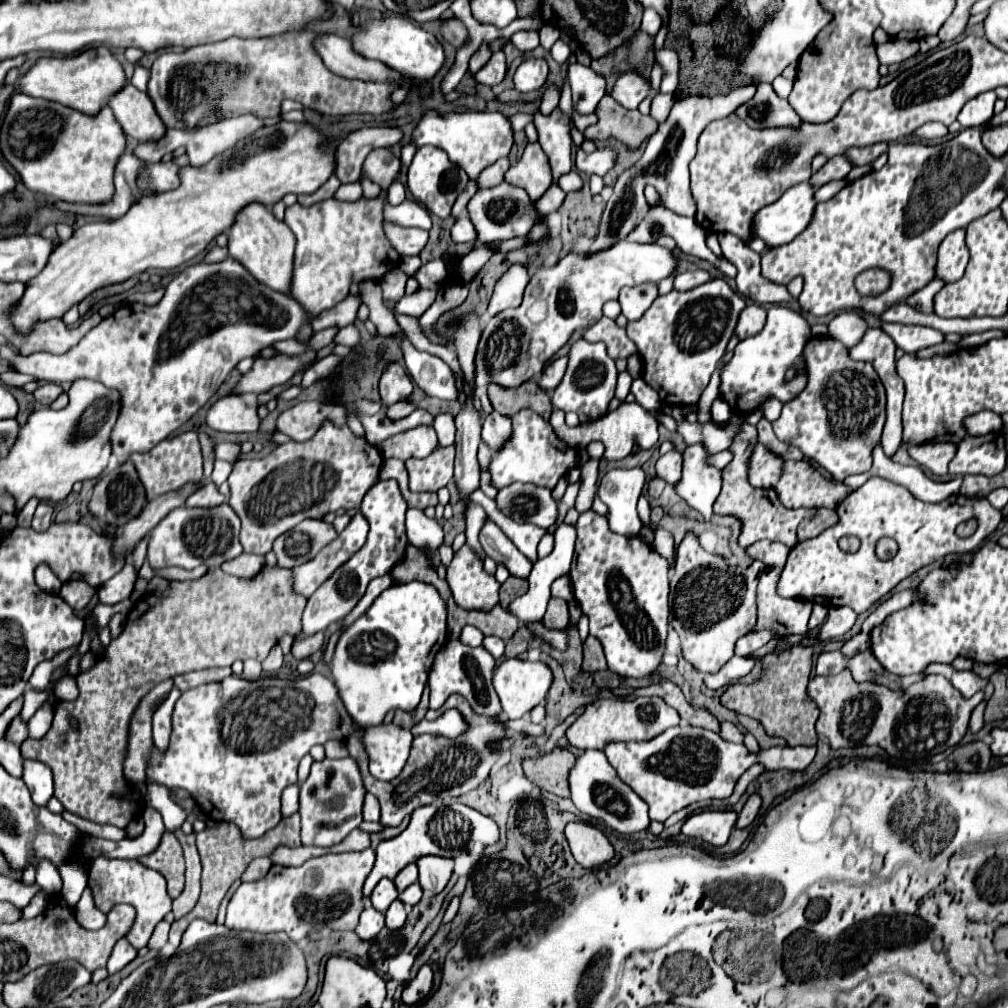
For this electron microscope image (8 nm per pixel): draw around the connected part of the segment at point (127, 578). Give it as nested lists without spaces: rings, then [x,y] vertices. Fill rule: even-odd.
[[[127,562],[121,572],[117,572],[111,580],[107,580],[107,582],[99,588],[99,602],[117,604],[117,602],[129,598],[129,594],[133,592],[133,582],[135,582],[135,578],[137,578],[137,572],[135,572],[135,568]]]

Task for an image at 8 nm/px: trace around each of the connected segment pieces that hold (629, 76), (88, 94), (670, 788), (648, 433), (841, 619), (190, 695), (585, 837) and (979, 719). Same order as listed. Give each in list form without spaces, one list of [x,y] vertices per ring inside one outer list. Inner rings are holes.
[[[627,70],[617,78],[609,96],[615,98],[623,108],[633,110],[645,96],[649,96],[649,92],[651,92],[651,82],[645,76],[641,76],[641,72]]]
[[[93,46],[77,56],[37,58],[33,66],[17,78],[17,92],[33,98],[53,100],[83,114],[97,114],[97,110],[107,104],[105,98],[109,98],[109,94],[113,94],[113,90],[117,90],[121,82],[125,82],[125,72],[121,64],[105,46]]]
[[[683,724],[681,728],[679,728],[679,726],[667,728],[663,734],[655,736],[655,738],[651,738],[651,740],[643,740],[643,742],[607,742],[603,752],[605,752],[607,760],[609,760],[609,764],[615,768],[617,776],[619,776],[637,796],[641,796],[641,798],[647,802],[647,806],[649,806],[649,818],[651,818],[651,820],[659,820],[659,822],[663,822],[663,820],[669,818],[673,812],[677,812],[677,810],[681,810],[681,808],[685,808],[685,806],[689,806],[689,804],[693,804],[693,802],[701,802],[701,800],[709,800],[709,798],[729,798],[731,792],[733,792],[733,786],[735,786],[737,778],[739,778],[749,766],[753,766],[753,764],[763,764],[767,770],[777,770],[777,768],[785,768],[785,770],[805,770],[805,768],[811,764],[811,760],[815,758],[815,746],[795,746],[795,748],[775,746],[775,748],[769,748],[769,750],[763,750],[763,748],[761,748],[761,750],[755,754],[755,752],[749,752],[749,750],[745,748],[745,744],[727,742],[727,740],[723,740],[723,738],[721,738],[719,734],[715,734],[715,732],[709,732],[709,730],[703,730],[703,728],[695,728],[695,726],[689,726],[689,724]]]
[[[621,402],[621,406],[617,410],[605,414],[593,422],[580,423],[576,427],[567,426],[563,416],[565,414],[561,410],[553,410],[553,414],[549,418],[553,430],[557,430],[561,434],[561,438],[565,438],[565,442],[569,442],[571,446],[579,446],[579,448],[585,448],[589,442],[603,442],[607,460],[621,460],[635,450],[649,450],[657,444],[657,438],[659,438],[659,432],[657,432],[659,424],[657,424],[655,416],[649,410],[645,410],[639,402]]]
[[[831,606],[827,615],[827,622],[821,626],[819,640],[833,640],[841,638],[849,628],[854,625],[857,614],[848,606],[834,607]]]
[[[309,674],[301,680],[281,680],[267,676],[259,680],[245,680],[227,676],[221,682],[201,684],[185,690],[175,702],[171,714],[171,736],[165,752],[151,748],[147,762],[145,782],[129,784],[127,800],[143,802],[149,784],[161,784],[167,788],[181,788],[191,794],[195,804],[205,816],[217,822],[233,822],[243,838],[259,838],[281,820],[281,792],[287,784],[297,782],[299,760],[309,754],[313,744],[325,744],[327,740],[345,740],[359,730],[353,720],[343,720],[339,714],[339,698],[333,682],[321,674]]]
[[[569,822],[565,826],[565,838],[573,858],[587,870],[601,868],[613,858],[613,846],[593,824]]]
[[[983,700],[971,714],[971,722],[969,722],[969,728],[971,732],[979,732],[983,728],[983,712],[985,712],[985,706],[987,706],[987,700]]]

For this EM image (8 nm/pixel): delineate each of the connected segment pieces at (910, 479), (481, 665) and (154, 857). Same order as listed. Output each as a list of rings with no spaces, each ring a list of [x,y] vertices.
[[[877,446],[877,450],[873,452],[871,470],[867,470],[859,476],[849,476],[845,480],[845,484],[855,490],[869,476],[881,476],[881,478],[887,478],[895,484],[901,484],[909,492],[913,492],[917,498],[927,500],[927,502],[939,502],[943,498],[949,498],[949,494],[959,492],[959,486],[961,486],[961,480],[963,480],[963,478],[953,478],[949,482],[935,482],[935,480],[927,478],[919,466],[903,466],[903,464],[891,462],[891,458],[885,456],[881,446]]]
[[[449,640],[435,656],[435,662],[431,666],[433,670],[429,672],[429,688],[431,688],[431,700],[429,700],[429,708],[441,708],[445,704],[445,700],[451,694],[461,694],[471,708],[477,714],[483,716],[493,716],[493,714],[501,714],[501,702],[497,698],[497,692],[491,684],[493,678],[493,668],[495,668],[495,660],[493,656],[483,648],[483,646],[465,646],[459,640]]]
[[[165,830],[159,846],[151,854],[141,856],[139,862],[149,862],[149,868],[159,870],[167,878],[167,892],[171,898],[177,898],[181,894],[183,882],[185,882],[183,878],[185,862],[183,862],[181,844],[173,832]]]

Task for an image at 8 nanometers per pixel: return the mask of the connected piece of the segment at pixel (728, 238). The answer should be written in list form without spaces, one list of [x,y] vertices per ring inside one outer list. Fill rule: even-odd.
[[[719,234],[719,244],[723,250],[723,256],[737,268],[737,290],[757,302],[757,304],[785,304],[795,298],[789,296],[785,286],[773,284],[761,276],[759,260],[761,256],[749,248],[749,244],[741,242],[741,238],[733,234]]]

